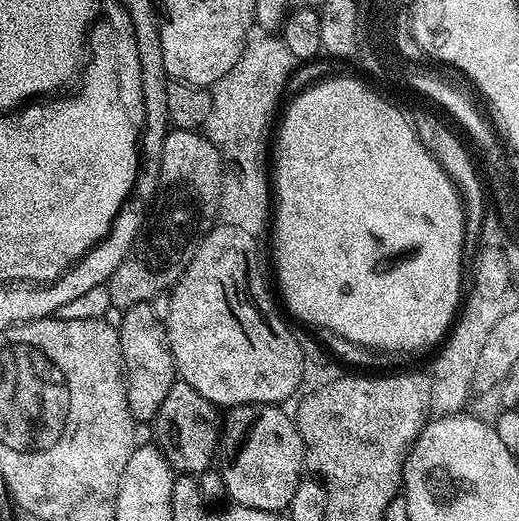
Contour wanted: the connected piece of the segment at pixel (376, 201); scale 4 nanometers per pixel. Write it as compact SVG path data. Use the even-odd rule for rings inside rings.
M326 76L297 92L285 115L280 115L275 130L277 151L274 149L271 154L271 186L275 191L275 213L271 218L271 258L275 263L276 285L281 285L280 301L298 323L309 328L322 326L325 332L338 334L355 344L367 344L376 350L390 352L436 347L448 335L463 302L461 261L465 258L467 247L461 191L449 179L445 169L433 159L431 151L421 143L418 127L414 123L413 127L396 105L386 101L372 85L364 86L357 78L333 77Z

